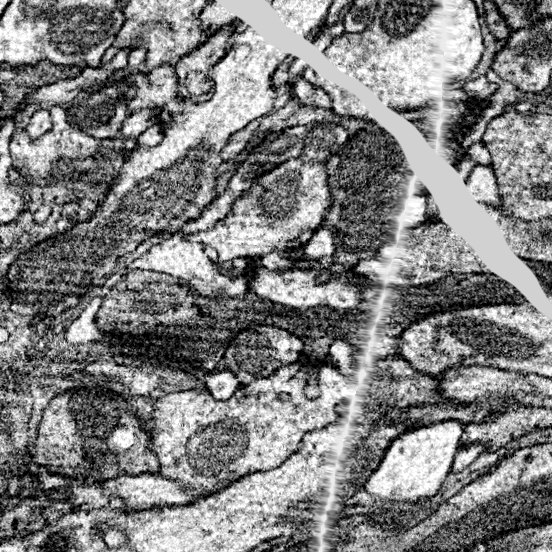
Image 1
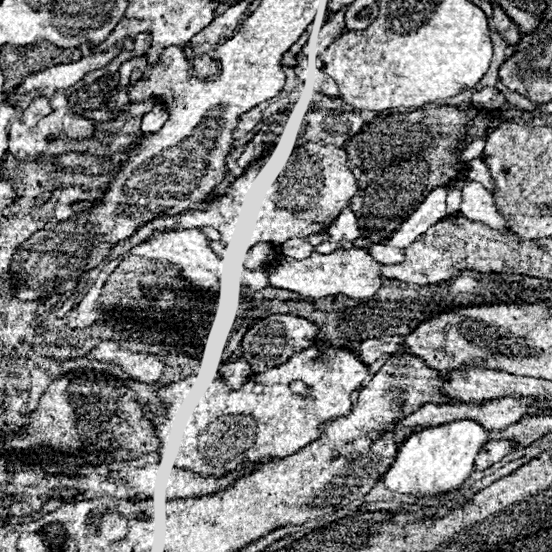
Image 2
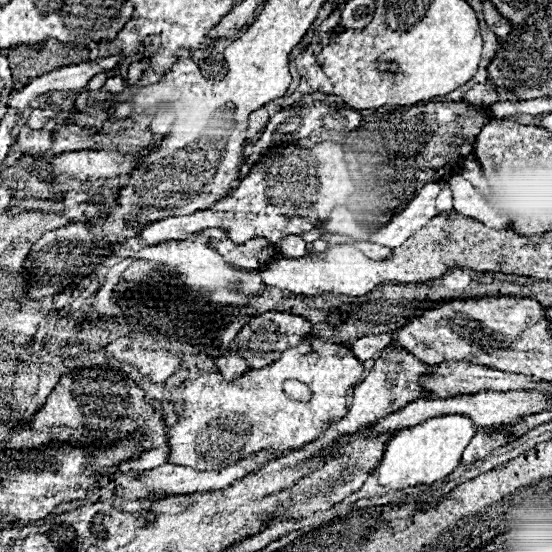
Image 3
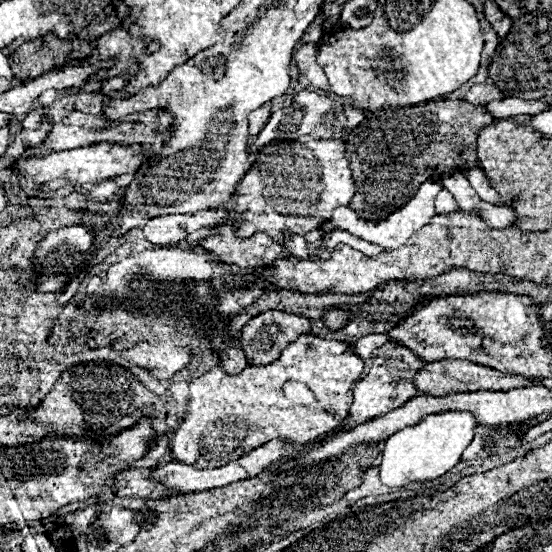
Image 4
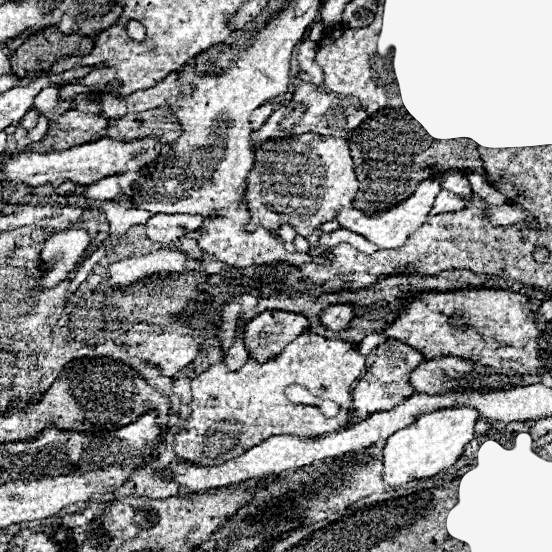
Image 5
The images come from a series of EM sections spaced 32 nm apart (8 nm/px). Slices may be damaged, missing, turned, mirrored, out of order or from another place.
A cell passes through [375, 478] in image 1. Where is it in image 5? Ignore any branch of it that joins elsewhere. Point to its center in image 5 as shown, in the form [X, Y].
[437, 440]

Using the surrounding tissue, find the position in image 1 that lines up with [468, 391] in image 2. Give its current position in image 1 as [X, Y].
[454, 387]

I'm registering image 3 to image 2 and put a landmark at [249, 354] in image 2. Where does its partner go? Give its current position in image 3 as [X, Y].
[243, 352]

